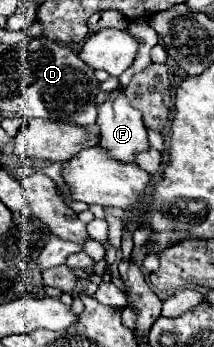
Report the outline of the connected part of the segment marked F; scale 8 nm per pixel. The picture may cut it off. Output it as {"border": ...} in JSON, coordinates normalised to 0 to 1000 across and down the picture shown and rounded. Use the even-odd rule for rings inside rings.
{"border":[[[570,265],[514,277],[467,305],[458,363],[477,386],[467,415],[495,427],[505,450],[551,467],[636,473],[636,444],[701,432],[692,375],[664,334],[598,300]]]}

